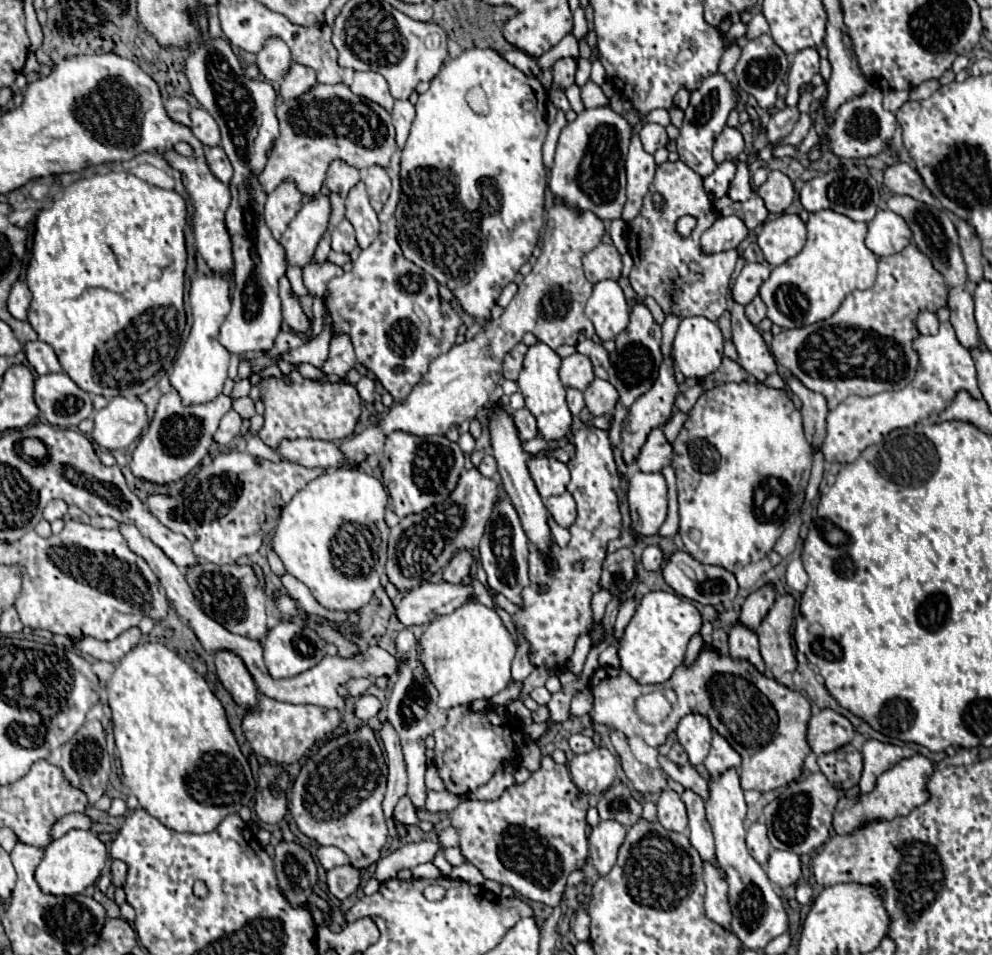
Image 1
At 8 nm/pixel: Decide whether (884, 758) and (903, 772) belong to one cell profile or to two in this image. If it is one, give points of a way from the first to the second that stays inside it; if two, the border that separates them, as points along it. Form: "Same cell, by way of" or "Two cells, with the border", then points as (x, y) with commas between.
Two cells, with the border (861, 794), (870, 794), (877, 785), (877, 780), (881, 774), (896, 766), (901, 760), (911, 758), (916, 753)

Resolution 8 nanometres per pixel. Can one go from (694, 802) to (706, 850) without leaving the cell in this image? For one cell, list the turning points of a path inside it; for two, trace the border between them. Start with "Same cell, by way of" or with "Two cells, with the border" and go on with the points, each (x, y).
Same cell, by way of (696, 826)

